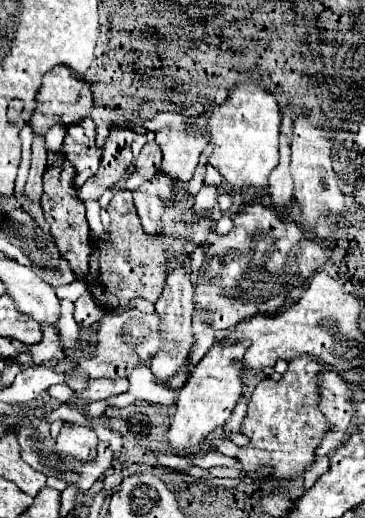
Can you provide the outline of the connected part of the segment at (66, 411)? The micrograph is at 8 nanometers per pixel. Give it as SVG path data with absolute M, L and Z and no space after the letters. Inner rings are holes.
M66 403L62 404L60 407L58 407L56 409L53 409L52 411L46 413L46 416L44 418L44 420L46 420L50 424L58 419L65 421L65 422L89 425L89 420L84 415L82 415L76 409L72 409Z

